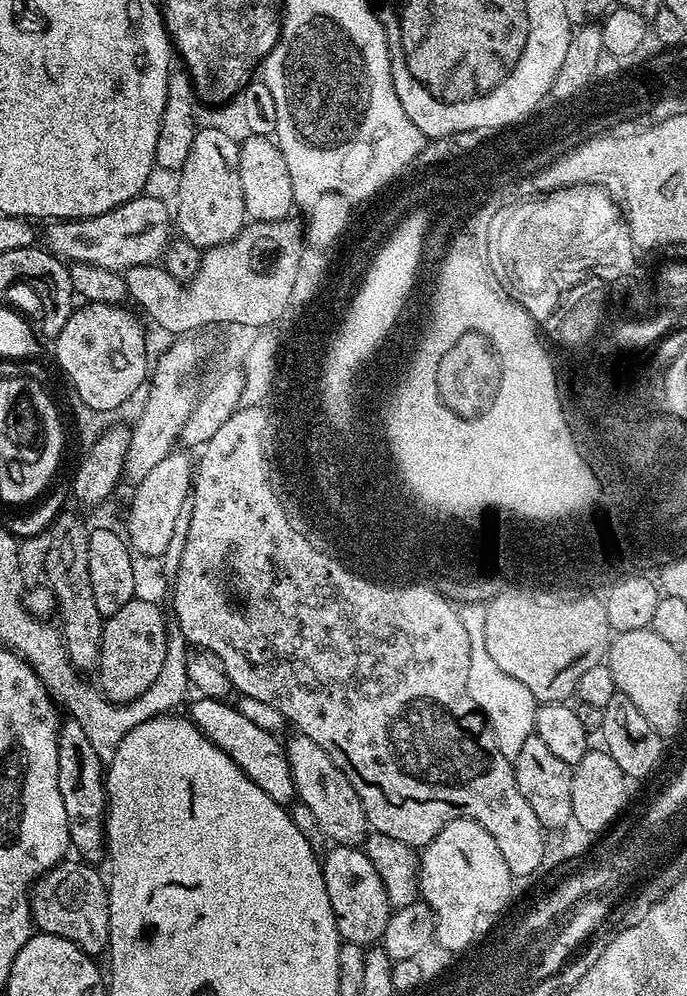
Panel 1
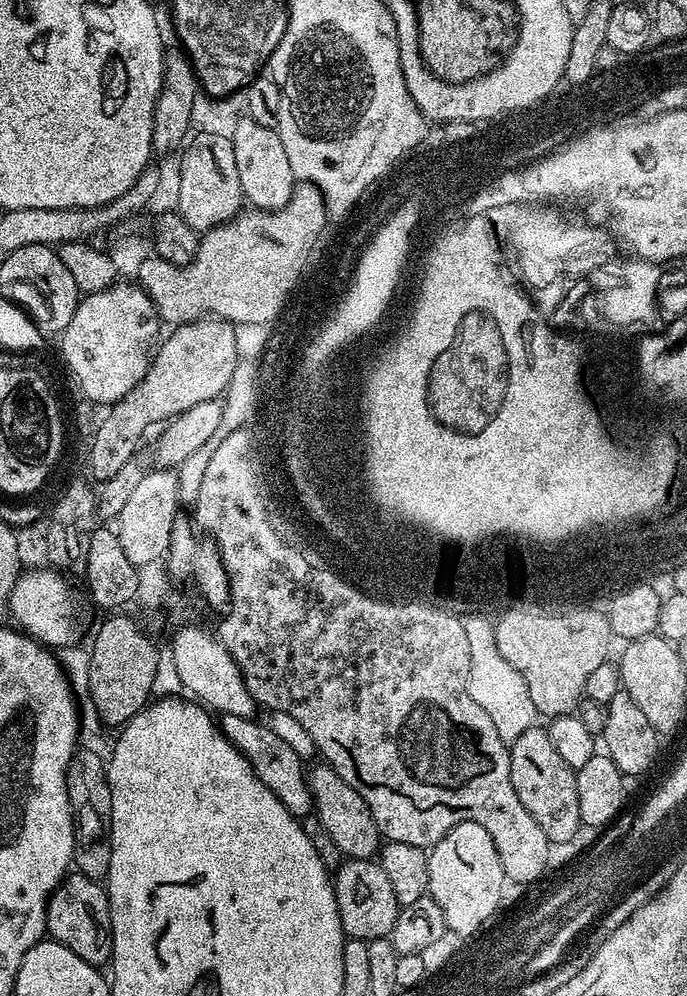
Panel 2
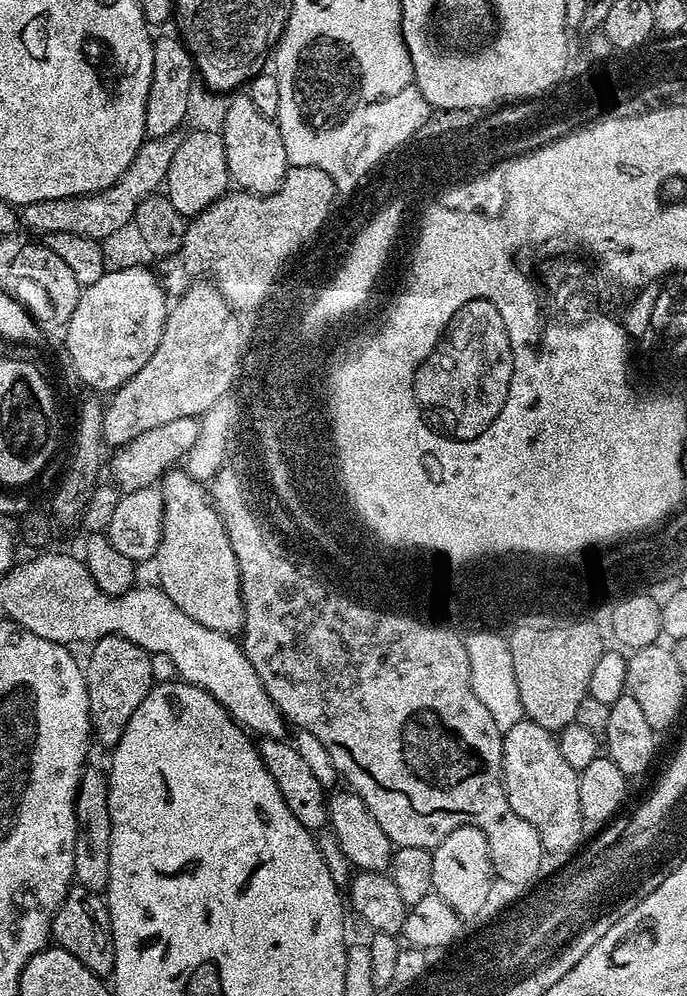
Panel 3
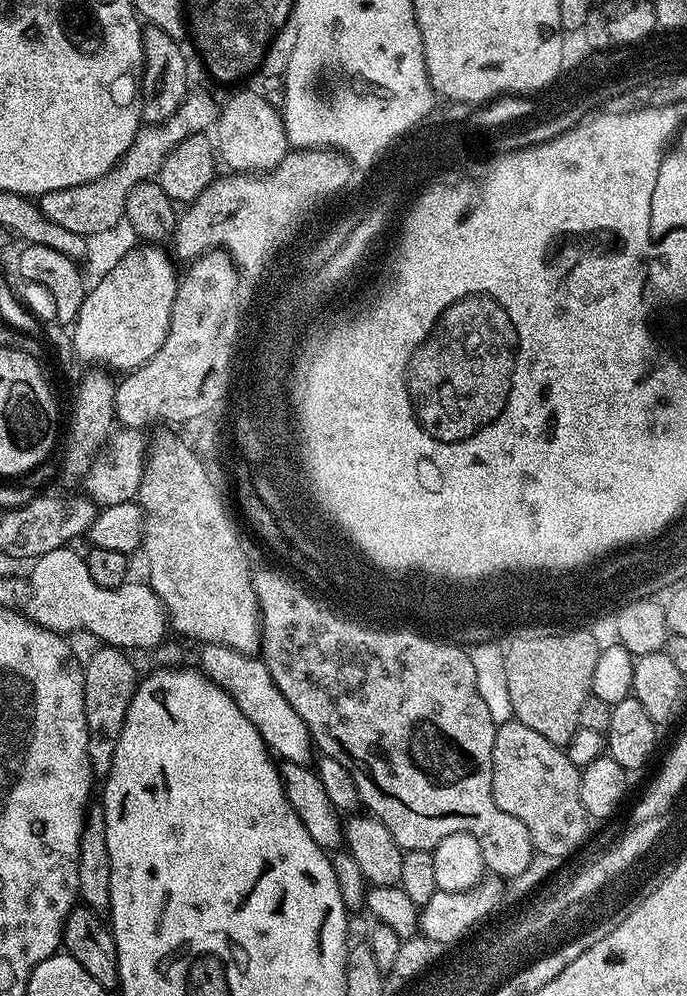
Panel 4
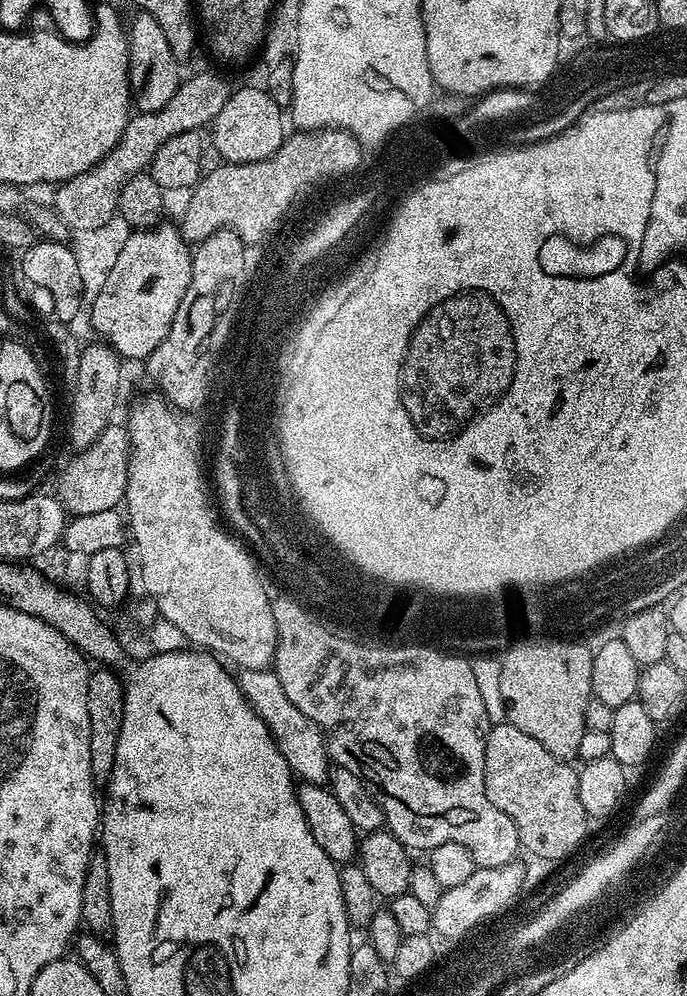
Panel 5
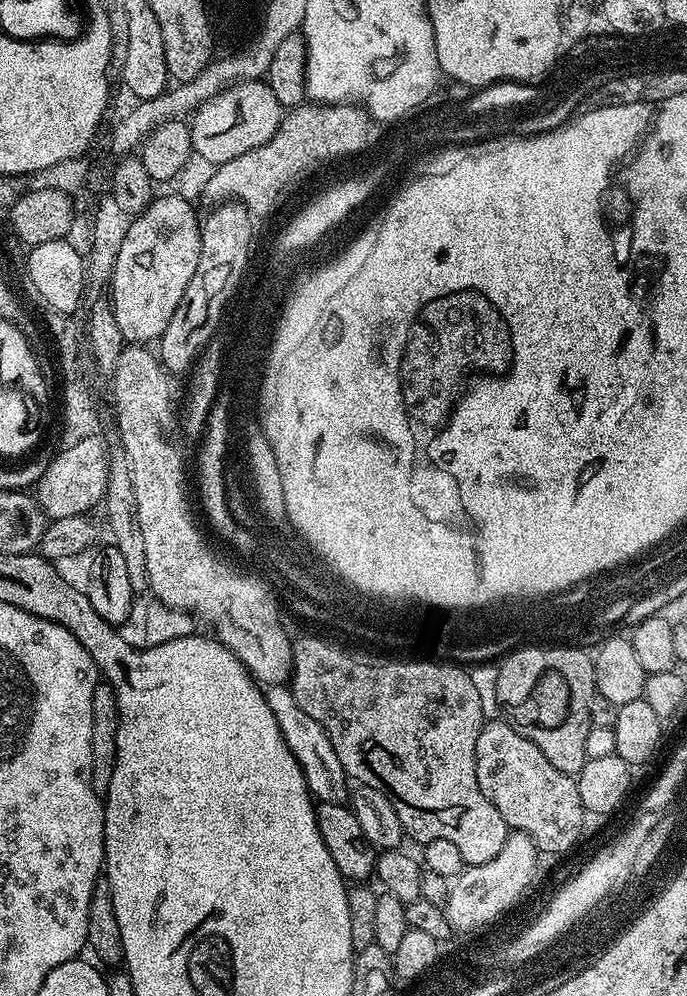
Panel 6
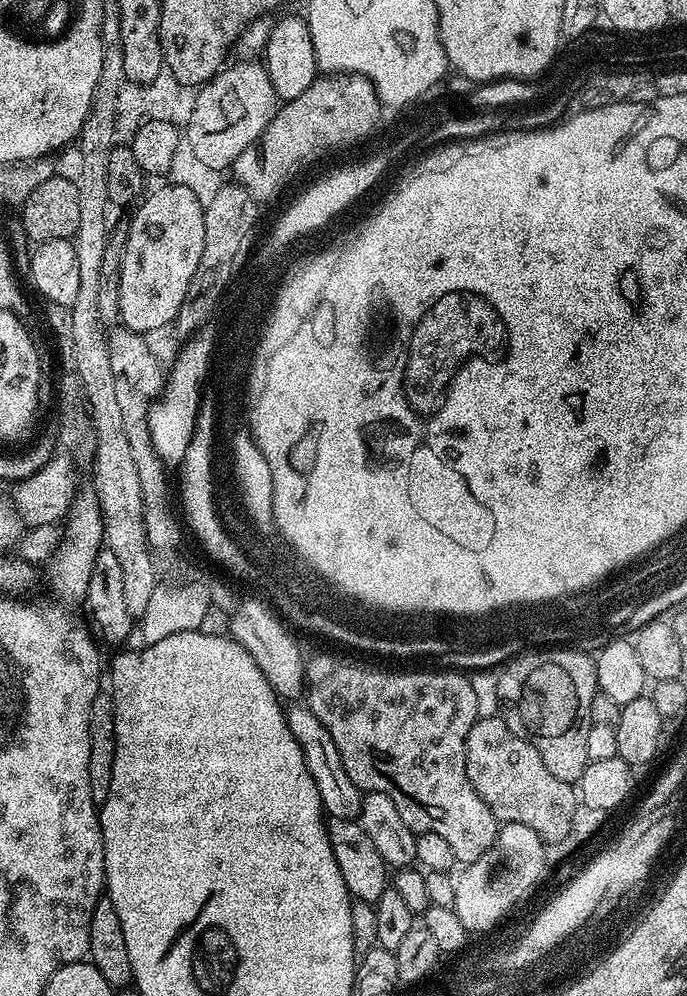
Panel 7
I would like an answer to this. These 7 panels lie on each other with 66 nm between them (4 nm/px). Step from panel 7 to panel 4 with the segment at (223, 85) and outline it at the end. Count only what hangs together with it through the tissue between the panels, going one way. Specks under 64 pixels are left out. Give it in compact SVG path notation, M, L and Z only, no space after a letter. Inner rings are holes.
M259 91L236 92L225 102L224 108L222 104L218 112L218 123L214 128L214 144L223 167L225 164L228 167L225 169L233 173L268 172L276 168L290 150L281 109L266 102Z

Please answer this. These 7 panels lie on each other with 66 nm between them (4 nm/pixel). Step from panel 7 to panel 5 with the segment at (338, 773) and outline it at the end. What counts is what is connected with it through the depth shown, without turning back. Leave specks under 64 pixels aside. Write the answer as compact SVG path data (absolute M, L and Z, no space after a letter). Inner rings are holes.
M266 668L243 669L239 673L238 683L248 699L248 704L266 722L282 758L286 758L293 777L306 784L327 785L330 780L330 757L328 744L324 741L324 731L313 720L306 718L306 714L302 714L302 710L294 706L294 702L290 702L286 690L282 690L282 682L278 682L275 671Z

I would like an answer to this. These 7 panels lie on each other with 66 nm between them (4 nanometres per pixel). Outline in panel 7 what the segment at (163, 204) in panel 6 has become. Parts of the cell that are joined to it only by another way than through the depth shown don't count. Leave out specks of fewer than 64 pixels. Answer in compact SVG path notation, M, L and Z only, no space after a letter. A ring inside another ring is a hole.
M168 184L165 188L156 188L139 201L136 213L132 216L132 225L126 228L128 237L122 258L122 298L120 299L119 323L130 331L141 334L156 332L173 323L190 290L190 282L202 262L202 242L206 242L204 225L204 204L196 197L192 188L184 184Z

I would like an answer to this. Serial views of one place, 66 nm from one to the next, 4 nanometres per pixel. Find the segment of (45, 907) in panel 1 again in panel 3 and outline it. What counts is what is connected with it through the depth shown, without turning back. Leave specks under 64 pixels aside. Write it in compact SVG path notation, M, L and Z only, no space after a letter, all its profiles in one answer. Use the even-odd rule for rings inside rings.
M79 886L69 888L52 919L51 939L59 947L74 954L74 958L78 958L78 962L82 962L82 966L90 969L95 976L111 977L114 970L114 934L108 917L108 905L101 893Z

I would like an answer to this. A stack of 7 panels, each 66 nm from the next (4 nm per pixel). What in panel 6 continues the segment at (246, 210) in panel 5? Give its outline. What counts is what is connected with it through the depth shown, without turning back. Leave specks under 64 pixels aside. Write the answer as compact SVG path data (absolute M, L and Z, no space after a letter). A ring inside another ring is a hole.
M305 102L281 119L274 138L230 162L215 165L212 177L204 184L209 205L239 202L253 217L268 216L292 191L303 185L309 168L319 159L356 151L365 141L365 125L370 120L363 107L350 104Z

